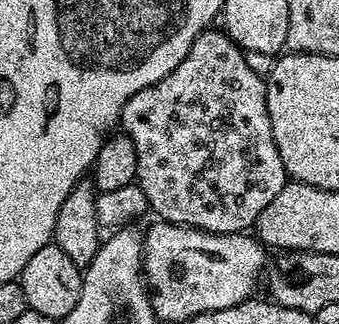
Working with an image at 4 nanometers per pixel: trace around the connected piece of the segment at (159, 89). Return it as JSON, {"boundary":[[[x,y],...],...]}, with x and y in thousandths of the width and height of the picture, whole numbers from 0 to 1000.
{"boundary":[[[614,90],[596,96],[569,127],[558,164],[546,164],[546,188],[499,225],[499,238],[475,238],[463,262],[440,262],[440,275],[416,275],[416,287],[392,287],[381,312],[363,327],[363,361],[357,370],[360,401],[392,435],[404,460],[404,534],[398,537],[410,577],[428,596],[437,642],[460,651],[466,673],[487,688],[519,688],[549,701],[578,701],[617,719],[643,725],[699,725],[749,704],[758,670],[817,596],[853,559],[841,509],[829,497],[829,472],[817,472],[817,448],[805,423],[805,398],[794,373],[794,324],[788,321],[788,247],[773,228],[740,210],[743,185],[723,167],[717,148],[702,145],[655,90]]]}

